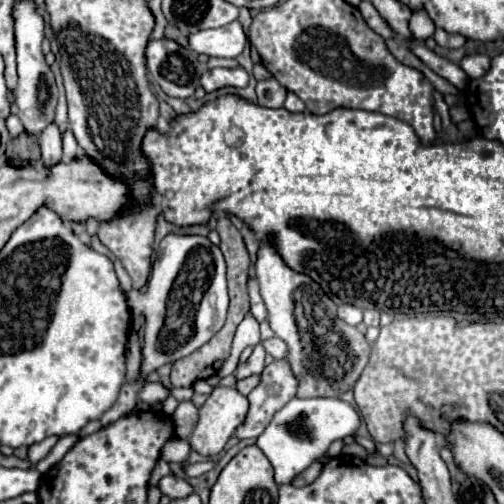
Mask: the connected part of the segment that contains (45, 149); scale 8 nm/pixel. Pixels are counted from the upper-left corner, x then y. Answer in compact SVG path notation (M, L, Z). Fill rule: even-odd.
M51 122L39 136L41 156L45 164L55 164L61 160L61 130L55 122Z

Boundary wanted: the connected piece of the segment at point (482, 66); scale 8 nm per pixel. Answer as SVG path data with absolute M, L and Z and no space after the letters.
M483 54L465 56L465 58L461 60L461 68L463 68L471 78L481 78L481 76L489 70L489 64L491 64L491 58L489 58L489 56L483 56Z

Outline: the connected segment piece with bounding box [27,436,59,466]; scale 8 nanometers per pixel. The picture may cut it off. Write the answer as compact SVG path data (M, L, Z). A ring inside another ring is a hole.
M47 436L45 440L29 446L29 448L27 448L27 460L35 466L39 460L43 460L43 458L49 454L49 450L57 444L57 440L59 440L59 436Z

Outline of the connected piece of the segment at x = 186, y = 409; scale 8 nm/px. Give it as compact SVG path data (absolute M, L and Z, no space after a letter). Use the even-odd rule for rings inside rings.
M183 401L170 417L175 424L176 436L181 439L188 439L198 421L198 408L192 401Z

